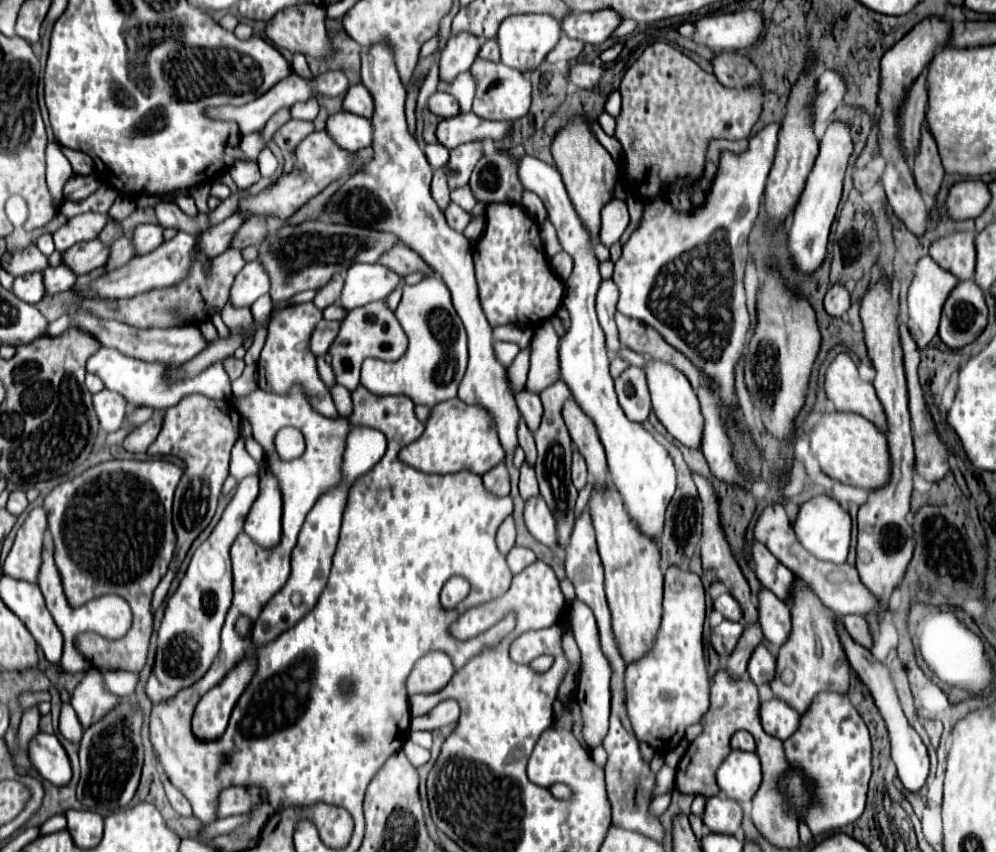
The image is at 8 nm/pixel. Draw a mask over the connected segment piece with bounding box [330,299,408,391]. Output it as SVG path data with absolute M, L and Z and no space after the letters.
M386 299L352 309L346 315L346 319L342 321L340 333L330 347L336 381L340 385L344 385L348 391L354 391L360 385L360 365L364 359L368 359L368 357L380 357L380 359L396 357L396 359L400 359L406 353L406 347L408 347L406 333L402 331L396 315L388 309Z

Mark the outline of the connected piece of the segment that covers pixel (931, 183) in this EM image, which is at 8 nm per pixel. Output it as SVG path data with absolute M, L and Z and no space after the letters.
M922 123L922 131L920 131L920 147L914 155L914 179L920 191L928 193L930 197L934 197L940 189L942 177L944 177L944 169L940 163L940 155L938 155L938 147L934 137L930 135L928 123Z

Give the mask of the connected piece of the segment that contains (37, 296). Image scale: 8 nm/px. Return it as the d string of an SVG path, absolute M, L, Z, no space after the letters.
M34 271L34 273L26 273L14 279L14 287L12 287L14 295L20 297L26 303L38 303L46 291L44 291L44 283L42 283L42 273Z

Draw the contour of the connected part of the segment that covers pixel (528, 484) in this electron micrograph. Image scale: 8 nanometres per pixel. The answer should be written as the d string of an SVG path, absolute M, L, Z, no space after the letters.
M526 463L520 469L520 495L524 501L528 501L530 497L538 495L538 481L536 475L532 471L532 467L526 467Z

